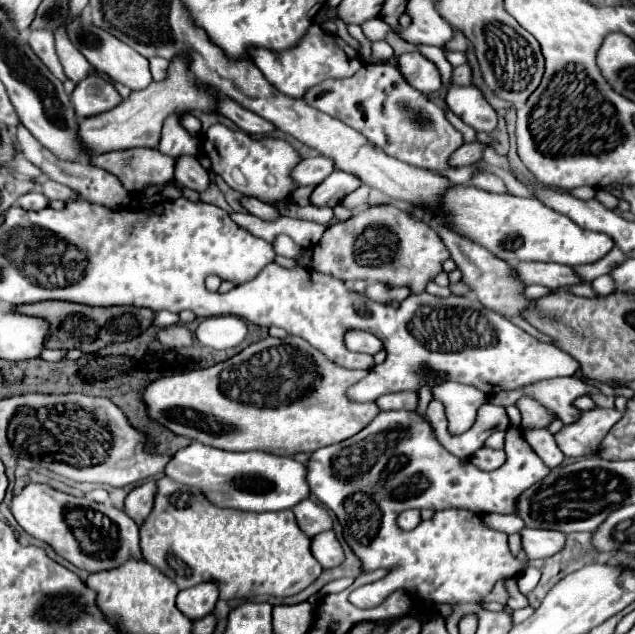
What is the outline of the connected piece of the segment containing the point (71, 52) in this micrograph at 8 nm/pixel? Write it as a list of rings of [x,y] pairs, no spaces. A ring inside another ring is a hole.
[[[59,30],[59,34],[55,34],[55,48],[57,48],[59,60],[65,68],[67,78],[71,78],[73,82],[81,82],[81,78],[87,76],[91,66],[89,66],[87,58],[83,58],[83,54],[79,50],[75,50],[75,46],[71,46],[65,30]]]

